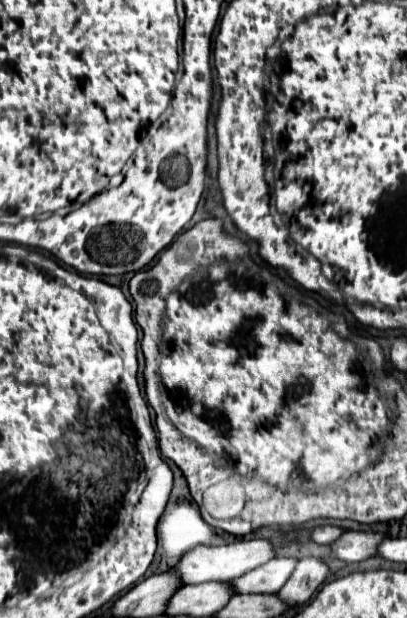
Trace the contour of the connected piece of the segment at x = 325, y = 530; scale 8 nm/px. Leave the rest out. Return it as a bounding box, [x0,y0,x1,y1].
[311,524,345,544]

